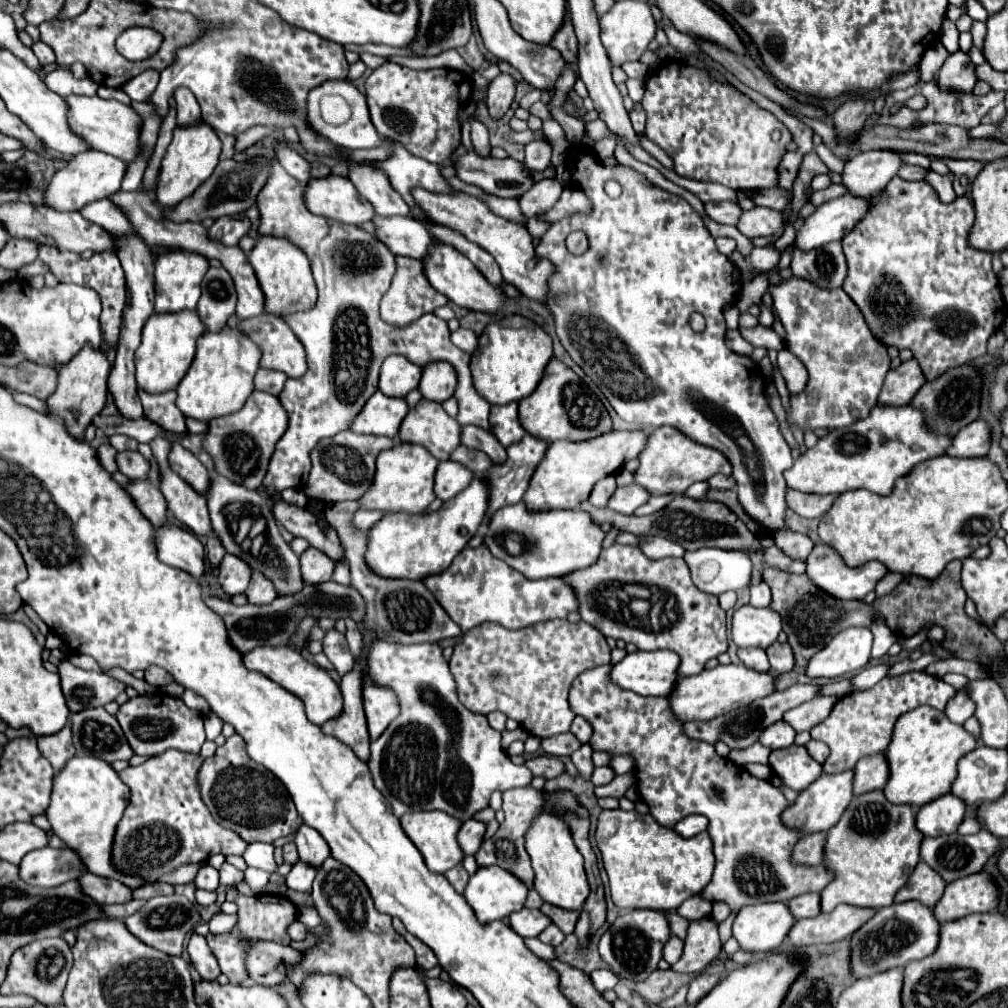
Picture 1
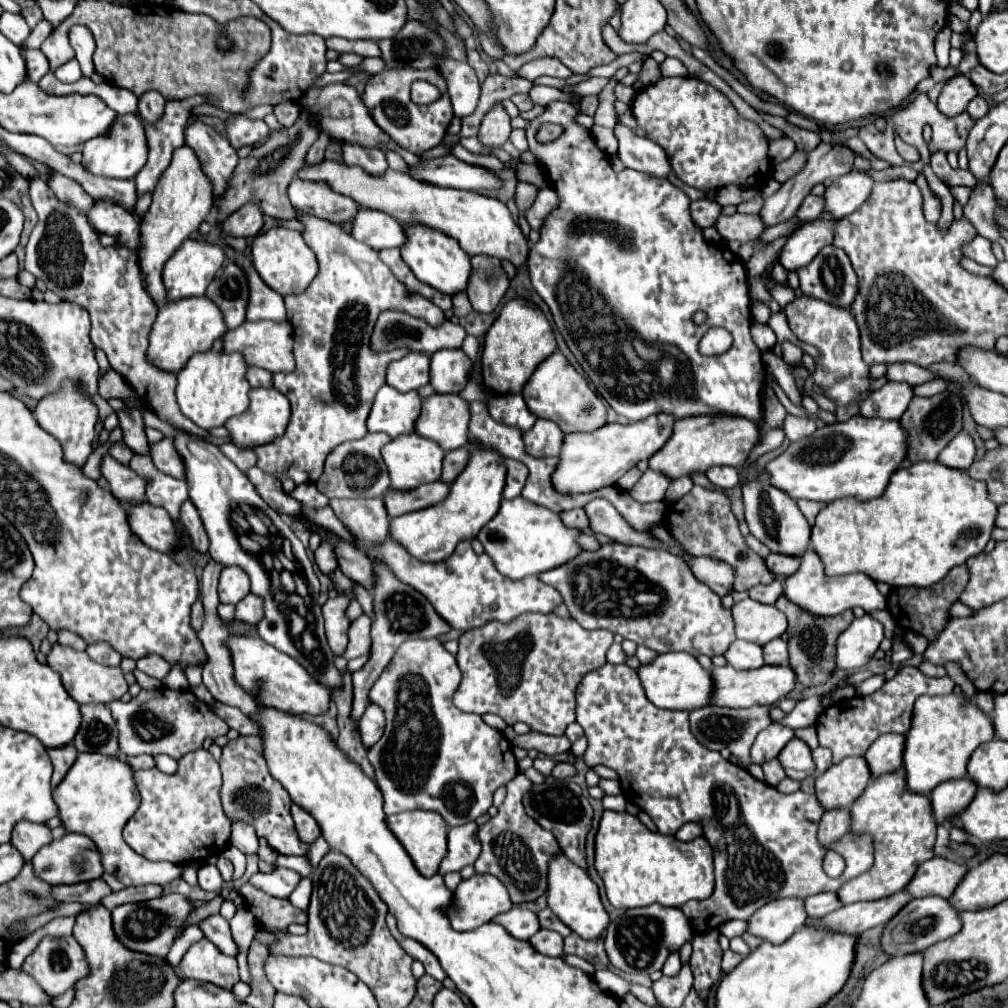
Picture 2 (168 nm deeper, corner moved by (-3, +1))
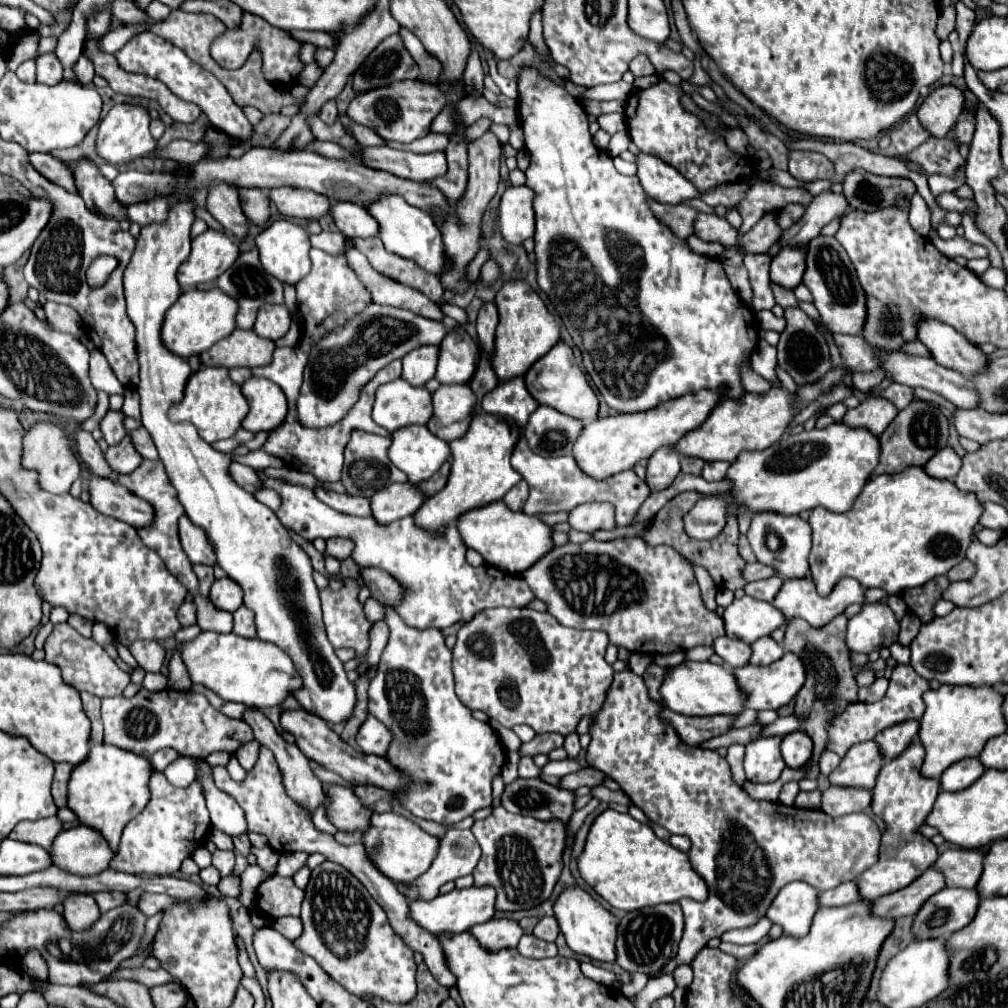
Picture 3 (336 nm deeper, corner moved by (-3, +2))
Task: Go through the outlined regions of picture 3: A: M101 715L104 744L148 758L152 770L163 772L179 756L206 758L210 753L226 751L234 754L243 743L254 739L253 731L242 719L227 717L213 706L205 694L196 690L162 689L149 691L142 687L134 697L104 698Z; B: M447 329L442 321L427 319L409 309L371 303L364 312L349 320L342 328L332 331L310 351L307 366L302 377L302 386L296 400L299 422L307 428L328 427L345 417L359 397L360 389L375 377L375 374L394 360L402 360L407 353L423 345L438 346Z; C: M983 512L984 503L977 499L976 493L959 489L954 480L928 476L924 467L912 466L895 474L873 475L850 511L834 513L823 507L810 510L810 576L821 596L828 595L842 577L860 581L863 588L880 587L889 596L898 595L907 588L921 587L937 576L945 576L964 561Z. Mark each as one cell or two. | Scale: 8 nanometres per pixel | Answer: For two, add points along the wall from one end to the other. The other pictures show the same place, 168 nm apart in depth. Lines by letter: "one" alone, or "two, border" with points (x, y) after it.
A: two, border (180, 755), (173, 748), (166, 747), (157, 750), (147, 757)
B: one
C: one

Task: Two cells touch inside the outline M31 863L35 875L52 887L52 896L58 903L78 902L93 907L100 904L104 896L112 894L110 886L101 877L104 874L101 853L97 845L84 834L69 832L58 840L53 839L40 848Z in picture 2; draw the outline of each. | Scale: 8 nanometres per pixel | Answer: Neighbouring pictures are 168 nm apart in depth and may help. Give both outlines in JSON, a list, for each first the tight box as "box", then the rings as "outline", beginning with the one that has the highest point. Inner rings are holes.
[{"box":[31,833,104,887],"outline":[[[66,833],[58,840],[40,848],[31,859],[35,875],[47,882],[51,887],[56,885],[72,885],[79,882],[92,881],[102,878],[104,867],[102,856],[94,842],[84,834]]]},{"box":[51,878,112,907],"outline":[[[102,878],[72,885],[56,885],[51,892],[54,901],[58,903],[78,902],[90,907],[100,904],[104,896],[112,894],[110,886]]]}]

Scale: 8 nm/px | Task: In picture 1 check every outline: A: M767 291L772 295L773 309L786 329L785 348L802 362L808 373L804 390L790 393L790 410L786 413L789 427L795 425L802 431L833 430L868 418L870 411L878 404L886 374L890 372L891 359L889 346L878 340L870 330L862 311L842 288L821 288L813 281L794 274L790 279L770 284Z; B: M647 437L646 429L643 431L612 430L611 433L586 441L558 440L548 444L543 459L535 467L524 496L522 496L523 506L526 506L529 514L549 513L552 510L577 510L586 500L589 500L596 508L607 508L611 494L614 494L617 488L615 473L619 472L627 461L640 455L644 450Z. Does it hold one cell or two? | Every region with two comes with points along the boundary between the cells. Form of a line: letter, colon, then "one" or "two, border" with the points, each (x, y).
A: one
B: two, border (614, 474), (610, 473), (598, 480), (591, 489), (589, 499)

